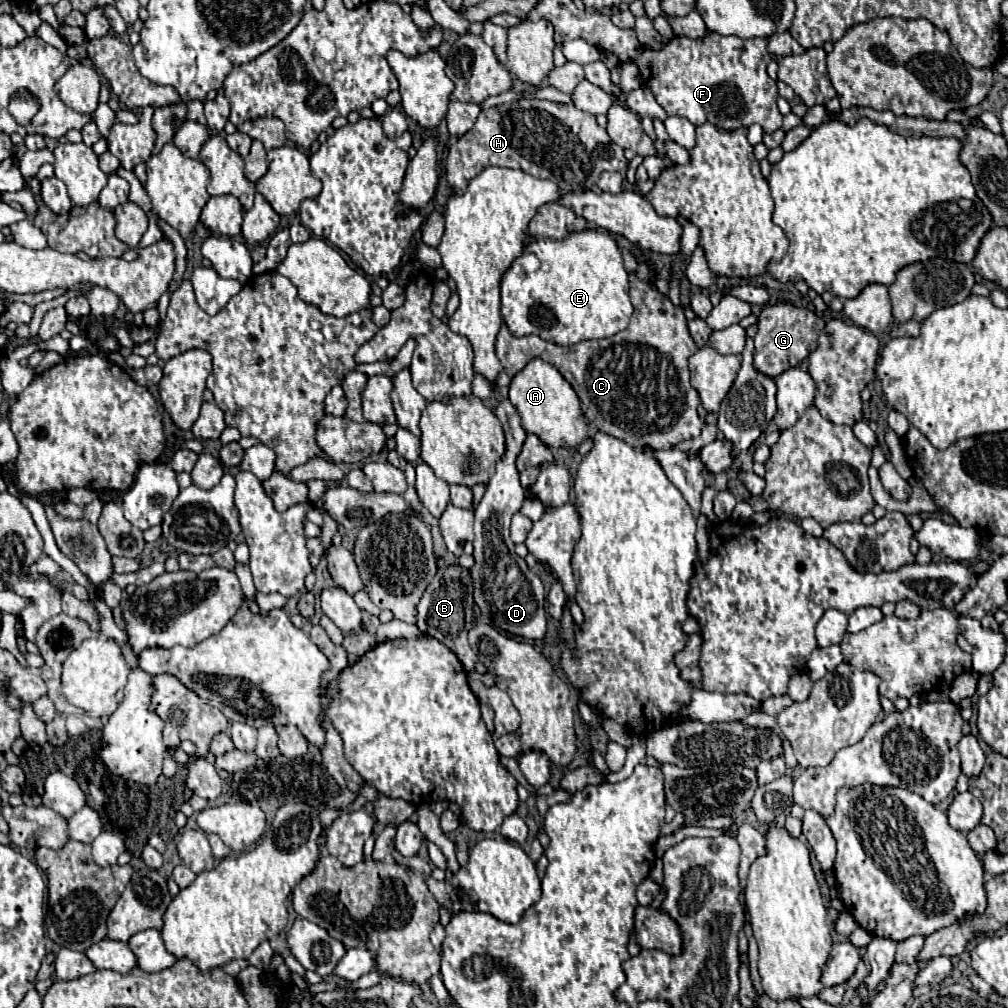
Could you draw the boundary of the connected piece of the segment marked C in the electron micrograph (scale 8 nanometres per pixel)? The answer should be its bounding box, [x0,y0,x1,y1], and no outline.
[496,273,704,451]

